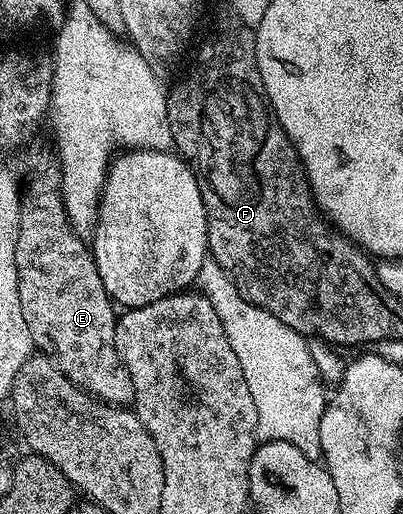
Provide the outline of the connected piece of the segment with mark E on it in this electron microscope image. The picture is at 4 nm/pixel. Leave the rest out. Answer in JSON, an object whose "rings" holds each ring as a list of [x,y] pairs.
{"rings":[[[55,164],[44,165],[42,172],[48,176],[48,179],[37,179],[33,176],[29,180],[29,185],[23,186],[20,195],[20,230],[16,240],[16,274],[20,282],[18,283],[18,295],[20,296],[20,306],[22,307],[22,319],[26,319],[26,327],[30,327],[33,346],[45,357],[49,357],[63,373],[71,379],[80,389],[85,389],[93,397],[99,397],[102,401],[117,407],[128,407],[134,402],[134,379],[130,379],[130,371],[122,363],[122,359],[116,350],[114,343],[114,331],[116,330],[117,310],[114,308],[114,302],[109,297],[106,287],[102,287],[102,275],[98,275],[96,260],[92,258],[92,250],[86,244],[85,238],[77,233],[72,222],[68,220],[68,212],[64,206],[64,196],[60,193],[60,170]]]}

